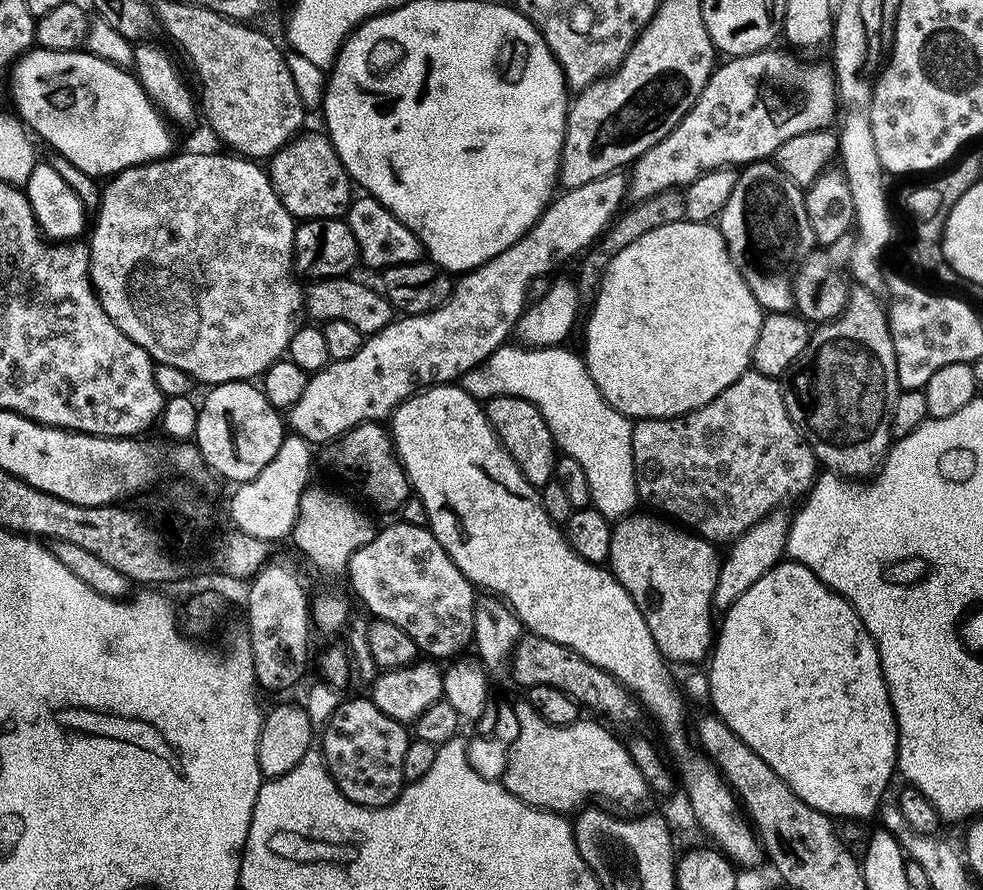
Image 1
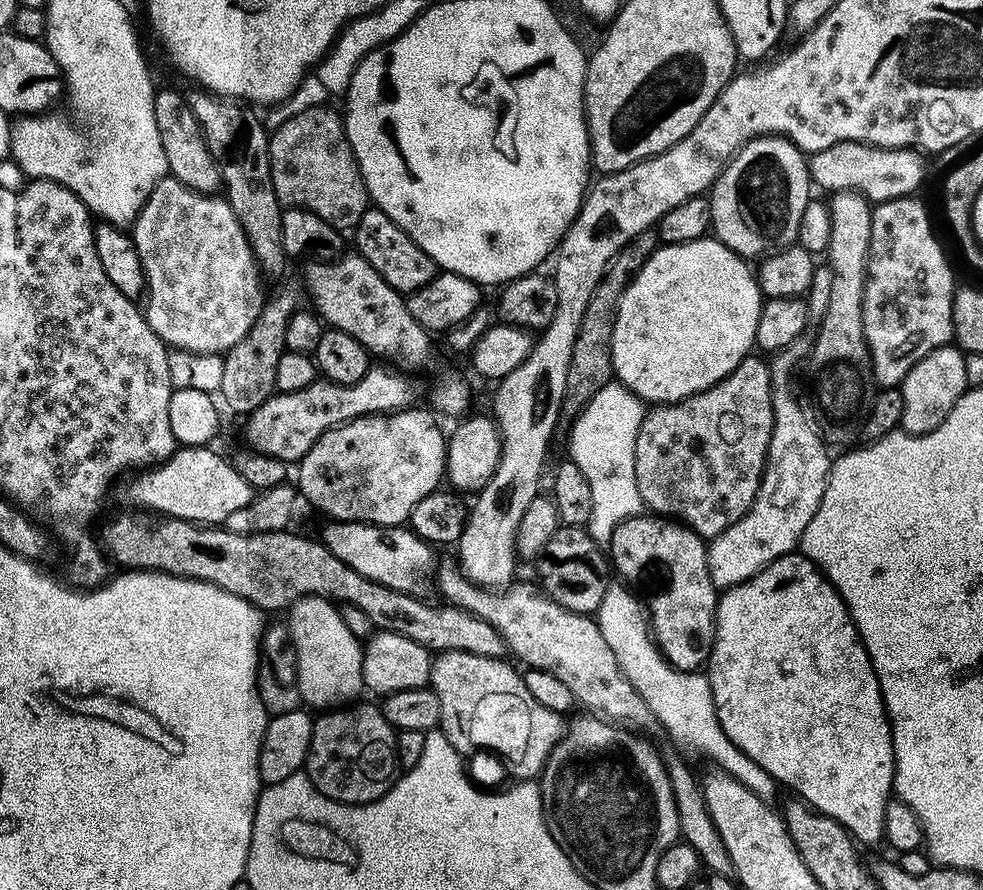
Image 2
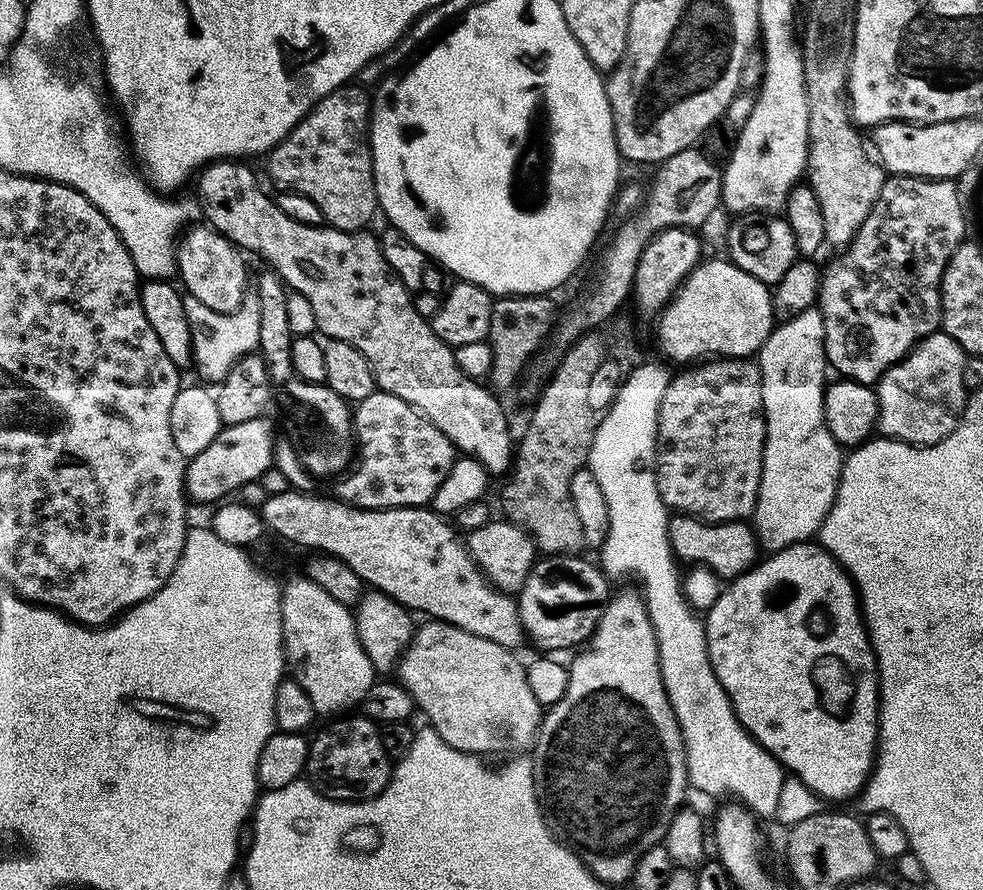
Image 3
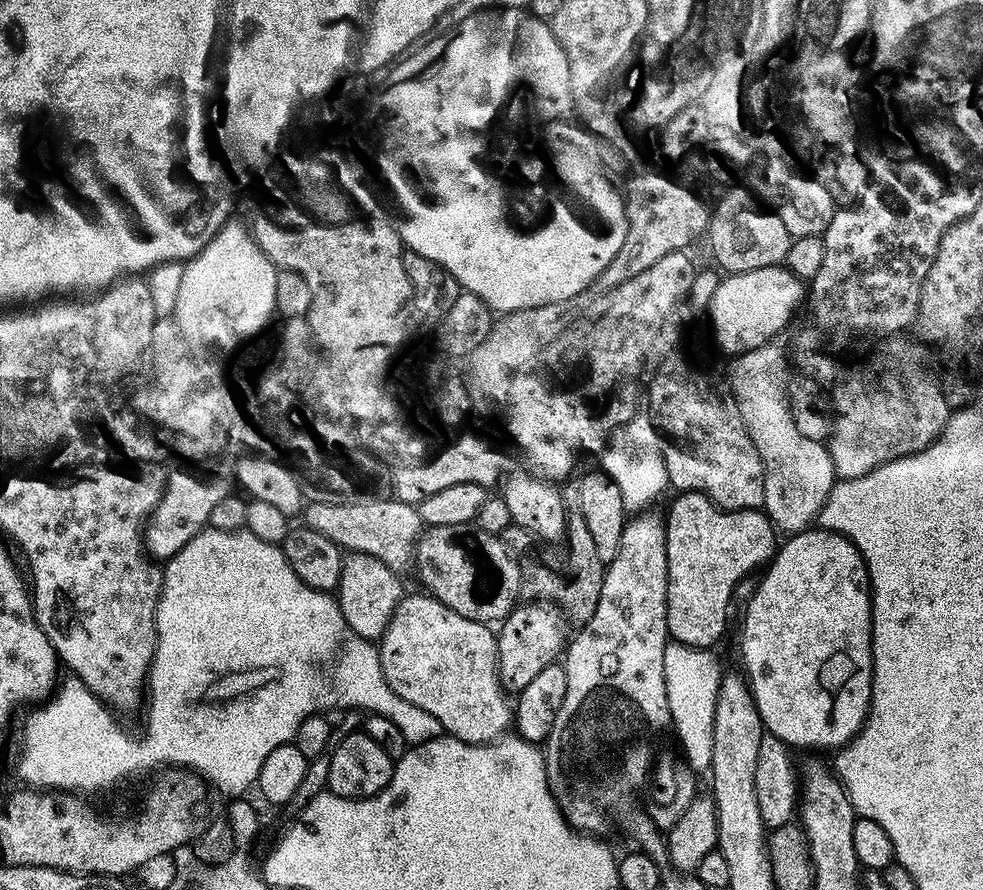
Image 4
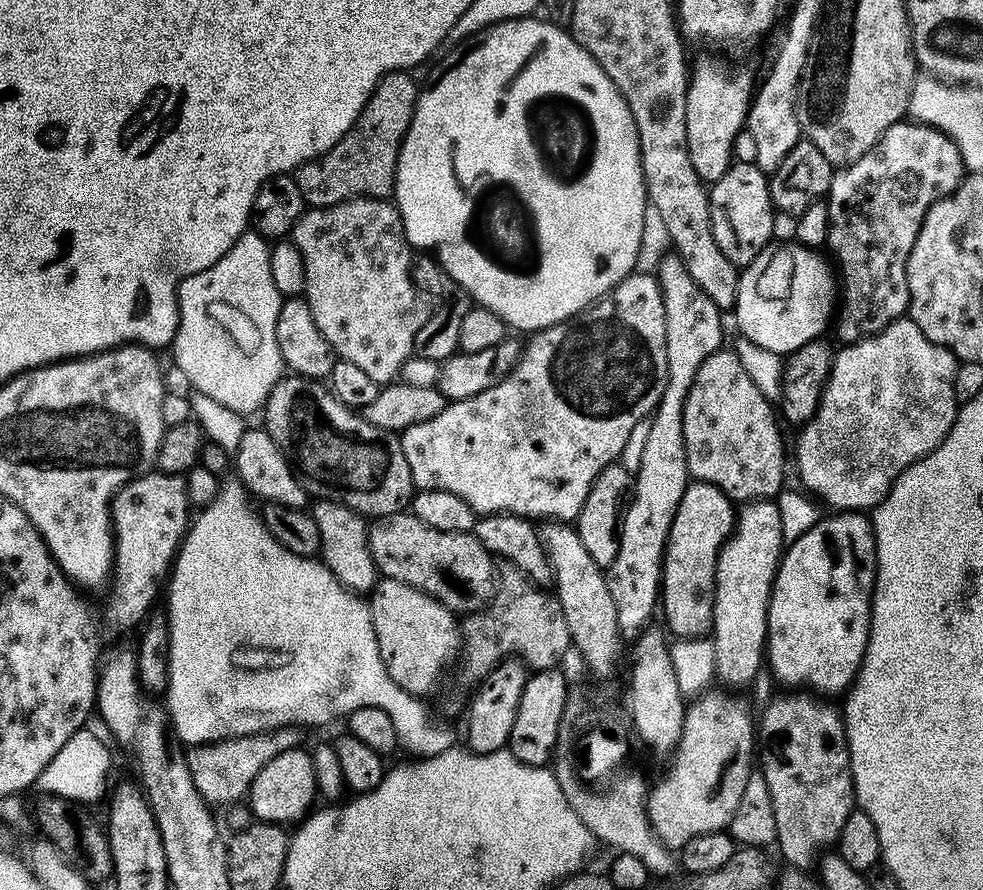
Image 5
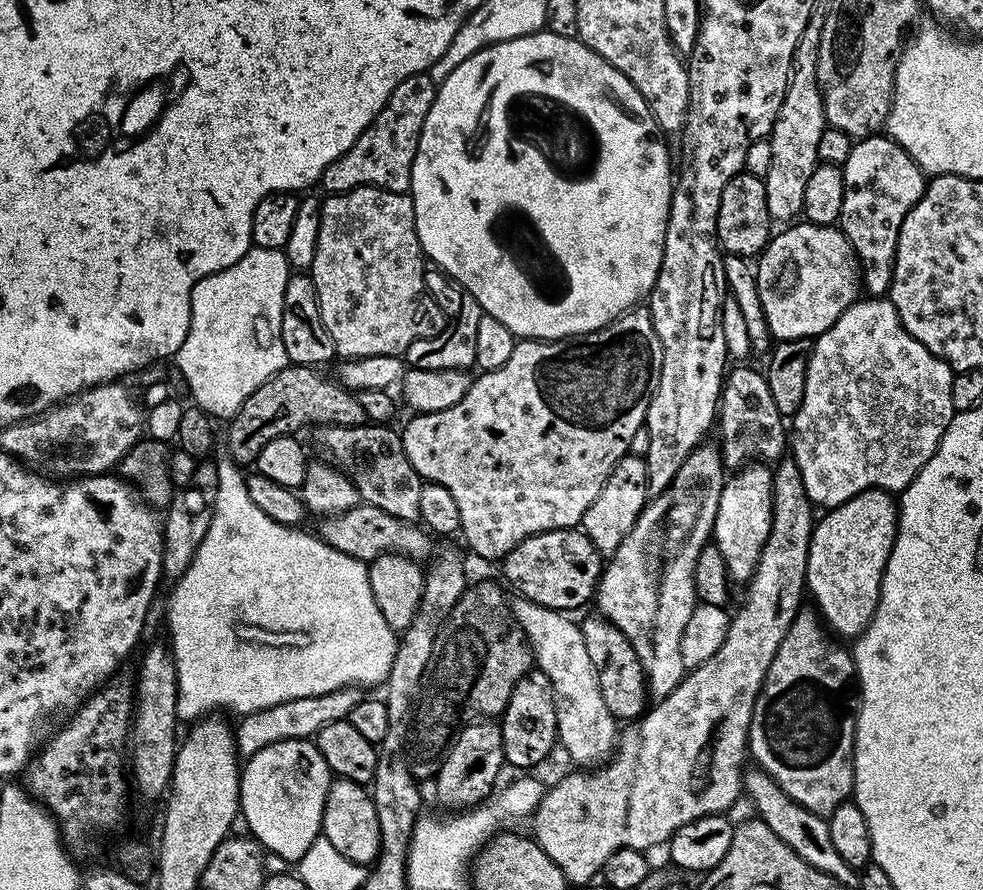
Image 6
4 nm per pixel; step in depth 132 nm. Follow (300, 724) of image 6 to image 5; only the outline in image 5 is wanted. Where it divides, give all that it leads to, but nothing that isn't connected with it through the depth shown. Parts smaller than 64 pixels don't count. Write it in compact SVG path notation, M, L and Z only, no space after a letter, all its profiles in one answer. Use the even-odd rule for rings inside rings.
M289 726L245 736L229 736L227 740L213 740L211 744L189 747L186 752L188 769L198 794L202 794L202 798L212 806L243 801L252 790L254 778L258 778L258 770L262 770L266 762L278 758L278 754L286 754L286 750L301 747L300 732L299 727Z

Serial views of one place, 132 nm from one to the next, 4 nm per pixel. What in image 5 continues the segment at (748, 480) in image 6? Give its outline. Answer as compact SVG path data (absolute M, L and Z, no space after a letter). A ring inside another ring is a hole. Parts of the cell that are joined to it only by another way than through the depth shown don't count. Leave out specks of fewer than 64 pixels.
M754 500L737 511L736 527L720 547L716 563L716 589L712 607L710 642L714 646L717 681L740 690L760 672L766 660L768 642L768 603L772 583L780 569L786 541L782 534L782 514L772 500ZM744 508L744 509L743 509ZM729 684L729 685L728 685Z

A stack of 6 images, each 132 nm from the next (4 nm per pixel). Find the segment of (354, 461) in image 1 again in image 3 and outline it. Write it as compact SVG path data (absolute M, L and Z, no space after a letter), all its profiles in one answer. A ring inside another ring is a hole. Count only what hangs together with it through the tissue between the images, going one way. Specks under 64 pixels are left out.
M379 390L355 405L354 436L358 441L358 463L347 475L335 481L334 496L356 508L418 508L427 505L438 486L442 486L442 478L450 474L450 466L458 459L456 447L438 426L431 424L417 408L410 406L410 402L402 402L402 398L394 398L394 394Z

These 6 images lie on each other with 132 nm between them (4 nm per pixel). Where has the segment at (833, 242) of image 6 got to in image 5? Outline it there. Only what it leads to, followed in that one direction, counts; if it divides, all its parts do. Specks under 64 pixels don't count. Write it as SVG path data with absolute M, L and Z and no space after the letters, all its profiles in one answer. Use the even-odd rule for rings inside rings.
M791 243L767 244L758 258L740 272L734 309L739 335L767 352L787 354L823 337L824 327L829 327L838 304L838 280L833 265L824 261L817 249Z

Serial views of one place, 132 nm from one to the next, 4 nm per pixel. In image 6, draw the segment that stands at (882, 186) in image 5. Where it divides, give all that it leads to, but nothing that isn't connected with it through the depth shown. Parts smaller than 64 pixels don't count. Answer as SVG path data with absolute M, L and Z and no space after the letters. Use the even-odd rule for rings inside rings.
M879 135L865 136L853 143L851 162L843 165L844 193L842 214L838 221L840 231L856 251L863 291L872 298L884 298L888 295L888 288L892 285L894 258L902 222L906 214L910 214L912 207L922 198L926 183L925 172L916 165L914 158L910 158L910 154L906 154L906 150L902 150L902 146L898 146L896 140L889 139L887 148L880 139ZM883 164L896 168L892 172L892 180L896 185L889 192L880 193L880 188L876 184L860 184L860 180L871 178L872 168L880 168Z

